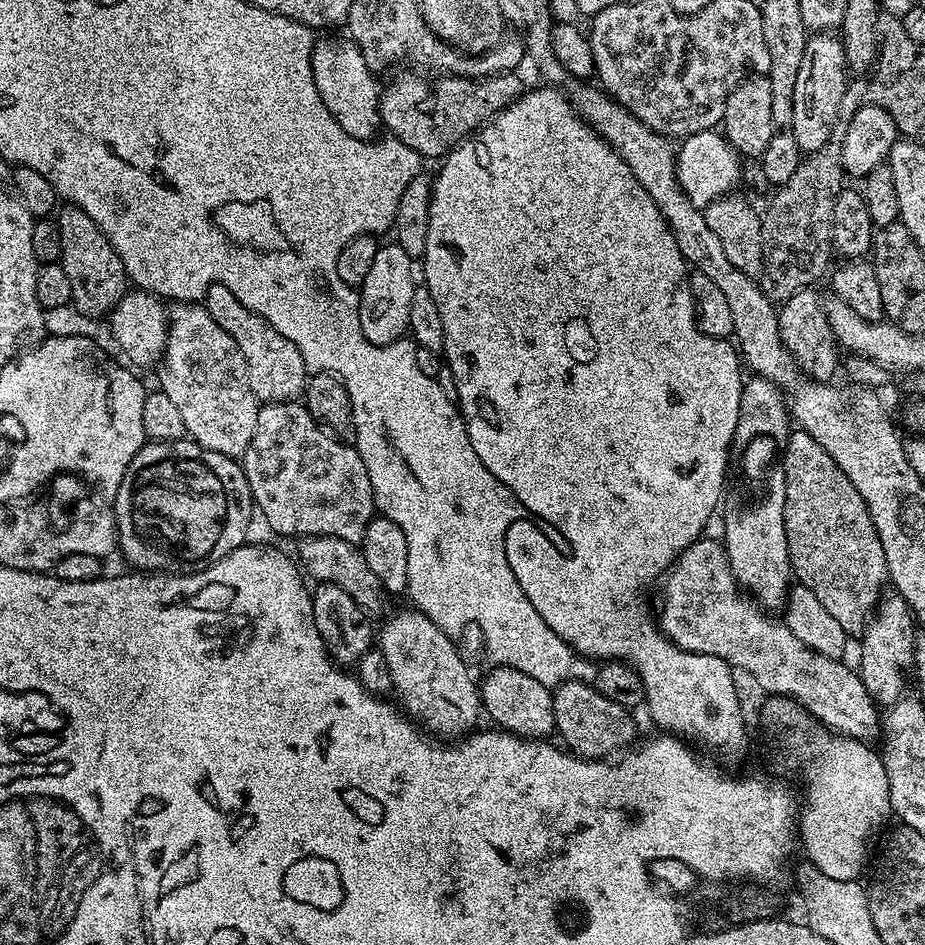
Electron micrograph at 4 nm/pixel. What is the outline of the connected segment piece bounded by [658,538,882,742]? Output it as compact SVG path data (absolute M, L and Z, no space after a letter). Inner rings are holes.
M701 538L673 562L663 577L664 593L660 596L658 623L661 632L682 650L694 654L710 654L722 658L734 670L745 672L764 691L764 694L788 696L803 705L805 711L824 728L850 739L872 742L882 732L882 712L866 690L859 671L844 660L826 658L818 650L810 650L790 629L783 619L774 617L761 608L736 580L730 570L728 555L719 539Z

